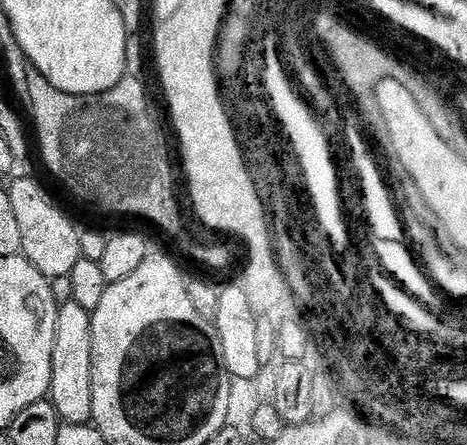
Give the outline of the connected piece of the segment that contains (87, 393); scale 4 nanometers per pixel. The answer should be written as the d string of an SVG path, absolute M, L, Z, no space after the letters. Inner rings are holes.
M75 301L57 308L55 324L55 356L51 358L51 388L48 401L55 404L62 423L66 426L87 426L93 420L93 316Z

